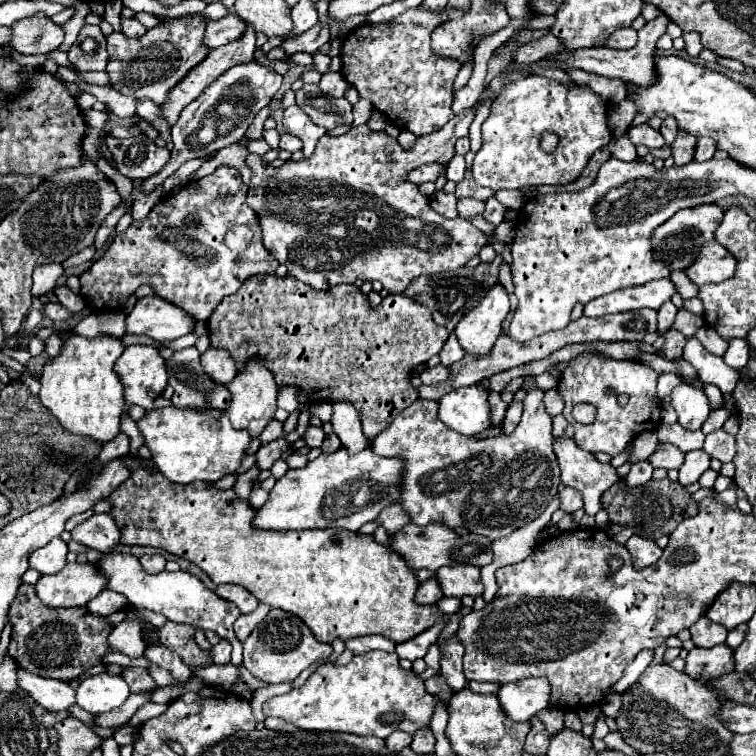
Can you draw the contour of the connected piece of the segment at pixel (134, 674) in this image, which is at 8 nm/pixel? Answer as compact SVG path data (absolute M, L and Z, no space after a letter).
M126 666L120 676L128 682L128 686L130 686L132 692L146 692L146 690L154 690L154 688L156 688L156 684L154 684L154 680L148 676L146 668Z

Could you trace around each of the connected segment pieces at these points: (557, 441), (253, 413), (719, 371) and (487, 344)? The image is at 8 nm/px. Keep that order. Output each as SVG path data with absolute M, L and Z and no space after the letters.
M554 438L554 454L562 470L562 484L576 488L584 496L584 512L596 516L600 496L608 486L618 482L618 472L610 464L602 464L594 454L580 450L574 438Z
M250 358L244 364L244 370L238 372L236 378L228 384L228 390L232 392L232 402L230 402L230 408L226 410L226 414L232 422L232 426L234 428L246 428L252 438L260 436L262 430L274 418L274 412L276 412L278 386L272 378L272 372L264 364L260 364L256 358Z
M688 338L686 346L684 346L684 354L682 358L686 358L700 374L700 380L704 384L714 384L718 386L722 392L732 392L736 382L740 382L740 370L726 366L726 362L720 356L710 354L700 342L698 338Z
M498 282L490 286L484 298L456 326L456 336L466 354L488 354L494 346L500 324L510 310L508 292Z

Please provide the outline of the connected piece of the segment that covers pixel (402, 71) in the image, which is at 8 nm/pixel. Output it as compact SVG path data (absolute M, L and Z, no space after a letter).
M410 8L392 22L362 24L354 28L346 34L340 52L340 72L348 84L356 86L360 98L370 100L394 126L410 130L418 137L440 130L454 118L450 110L452 82L460 64L430 52L430 32L446 20L446 12L434 16L420 8Z

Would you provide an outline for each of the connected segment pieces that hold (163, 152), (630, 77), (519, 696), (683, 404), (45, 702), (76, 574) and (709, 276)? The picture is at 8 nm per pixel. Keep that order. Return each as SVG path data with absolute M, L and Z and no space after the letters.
M106 136L104 144L112 152L118 172L130 180L146 180L158 174L170 158L170 152L164 146L158 146L146 136L136 136L128 140Z
M660 14L658 18L650 20L644 24L644 28L638 33L638 44L630 50L610 50L610 48L580 48L580 50L572 50L572 52L560 52L556 56L544 58L540 62L536 62L536 66L540 68L580 68L598 76L606 76L606 78L620 78L624 82L634 82L640 86L650 86L652 80L656 80L654 74L654 48L656 48L656 40L666 32L666 24L668 24L668 16Z
M524 678L500 686L498 700L504 714L514 722L526 722L536 712L548 708L550 684L546 678Z
M686 382L672 390L670 404L678 414L678 422L688 430L698 430L710 412L706 394Z
M16 666L16 676L18 676L18 686L50 712L66 710L76 702L74 688L68 682L58 682L52 678L40 678L36 674L28 674L22 666Z
M66 564L58 574L40 576L34 584L38 598L48 608L82 608L98 592L104 590L106 580L100 578L94 564Z
M712 240L702 246L696 262L686 270L686 276L696 286L706 286L706 284L720 284L732 278L734 270L736 270L736 258L730 256L722 244Z

